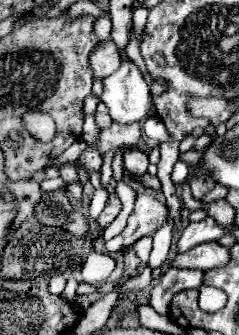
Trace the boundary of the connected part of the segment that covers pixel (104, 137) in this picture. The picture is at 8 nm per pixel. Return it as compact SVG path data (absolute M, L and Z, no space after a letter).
M112 123L108 129L104 129L100 133L98 141L90 149L98 151L104 157L104 153L108 153L110 149L116 149L118 145L128 145L128 147L138 145L140 137L142 137L142 131L140 131L138 123L132 123L132 125Z

